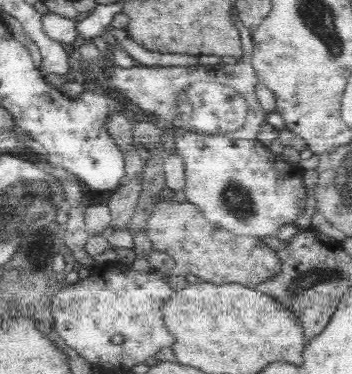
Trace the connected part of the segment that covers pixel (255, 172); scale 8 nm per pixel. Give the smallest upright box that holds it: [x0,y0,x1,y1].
[174,128,307,239]

